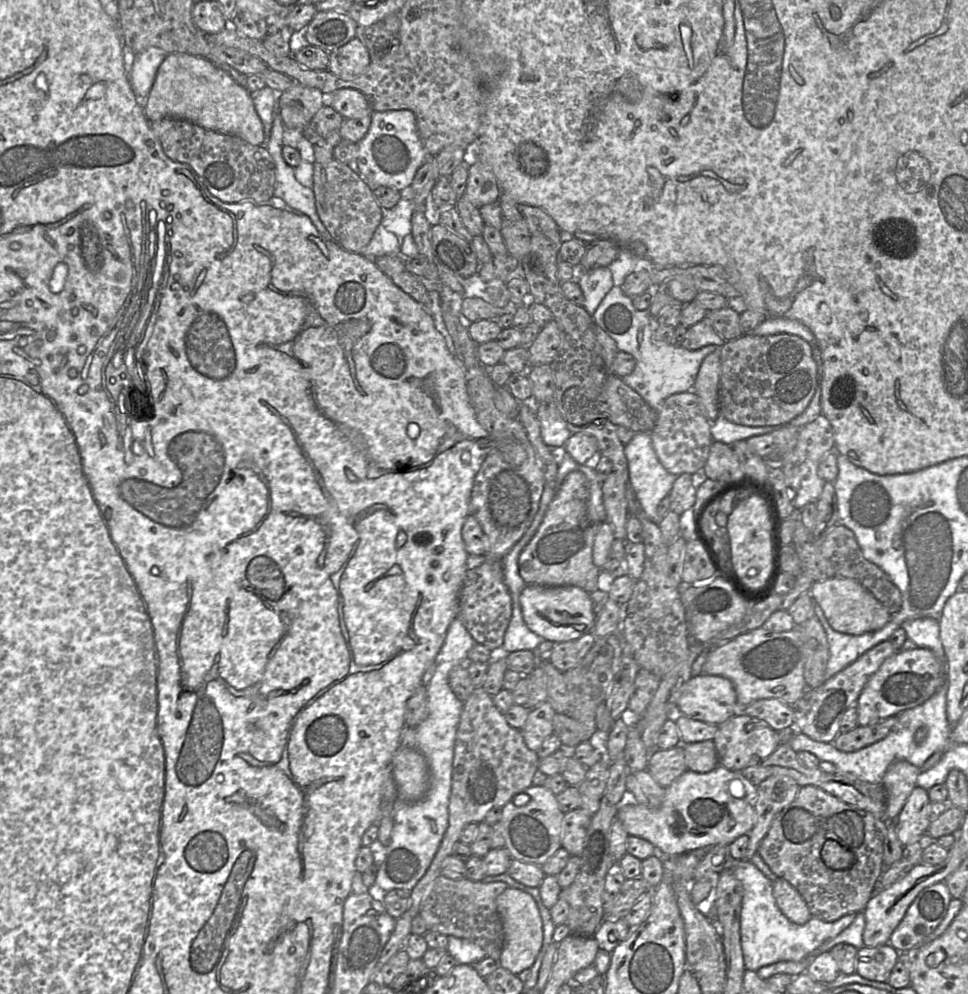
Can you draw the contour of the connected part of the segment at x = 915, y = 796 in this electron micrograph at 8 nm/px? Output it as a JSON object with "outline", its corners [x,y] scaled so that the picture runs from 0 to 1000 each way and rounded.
{"outline":[[[947,790],[926,823],[926,840],[934,851],[958,838],[962,828],[960,809],[959,795]]]}

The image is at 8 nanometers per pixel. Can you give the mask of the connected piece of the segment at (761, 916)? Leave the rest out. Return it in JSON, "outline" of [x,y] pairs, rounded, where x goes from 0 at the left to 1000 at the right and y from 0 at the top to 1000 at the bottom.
{"outline":[[[755,864],[754,873],[748,875],[755,875],[758,881],[765,887],[768,893],[764,939],[769,971],[772,976],[781,978],[784,974],[802,968],[827,967],[835,962],[842,961],[852,948],[863,944],[883,926],[885,919],[875,920],[861,928],[852,928],[839,922],[834,929],[824,931],[817,928],[806,916],[799,901],[799,887],[795,886],[776,866],[773,864]]]}

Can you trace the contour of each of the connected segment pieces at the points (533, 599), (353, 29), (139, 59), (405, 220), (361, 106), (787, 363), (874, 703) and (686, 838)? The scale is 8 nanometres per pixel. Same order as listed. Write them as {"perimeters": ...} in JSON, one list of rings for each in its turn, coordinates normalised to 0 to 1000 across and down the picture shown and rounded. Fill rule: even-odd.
{"perimeters":[[[[543,589],[537,598],[537,609],[544,631],[562,644],[572,647],[595,644],[611,637],[617,622],[608,597],[595,590]]],[[[327,11],[315,29],[316,40],[339,53],[370,36],[372,28],[358,12]]],[[[161,47],[139,54],[132,79],[144,100],[150,101],[155,94],[163,68],[173,55],[171,51]]],[[[415,196],[406,209],[395,210],[393,226],[415,243],[418,237],[426,236],[426,216],[429,211],[430,205],[424,196]]],[[[350,90],[337,100],[355,120],[372,120],[385,114],[377,96],[368,90]]],[[[767,336],[744,349],[744,418],[769,429],[810,429],[829,416],[845,386],[837,346],[825,338]]],[[[936,648],[933,654],[914,664],[895,687],[885,705],[886,729],[895,730],[952,708],[968,696],[975,685],[977,672],[962,654]]],[[[745,770],[729,778],[710,774],[688,793],[686,805],[680,813],[670,813],[648,805],[638,815],[637,824],[650,840],[670,846],[684,861],[700,861],[723,853],[753,850],[762,842],[774,839],[781,828],[782,800],[782,791],[764,776],[754,775]]]]}

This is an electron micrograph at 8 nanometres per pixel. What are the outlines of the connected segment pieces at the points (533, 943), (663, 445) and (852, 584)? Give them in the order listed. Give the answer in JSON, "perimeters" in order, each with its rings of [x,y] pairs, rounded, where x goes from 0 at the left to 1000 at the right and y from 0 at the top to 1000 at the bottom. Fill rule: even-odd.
{"perimeters":[[[[525,892],[512,904],[521,935],[520,956],[515,965],[518,973],[534,981],[552,970],[561,949],[561,928],[550,900],[537,894]]],[[[717,393],[693,397],[684,406],[673,435],[674,449],[685,470],[693,477],[718,477],[725,473],[737,446],[735,427],[726,416]]],[[[857,581],[841,586],[836,598],[849,613],[856,629],[868,637],[890,639],[909,634],[919,624],[916,613],[886,585],[877,581]]]]}

